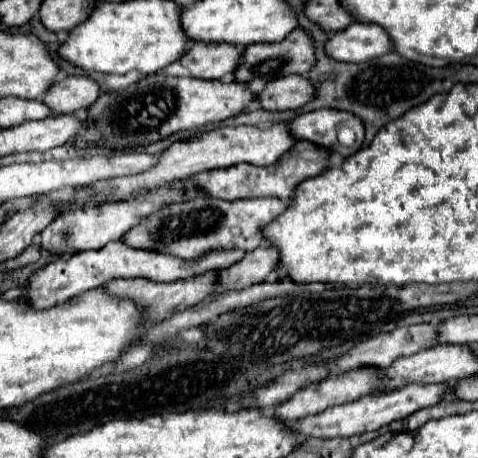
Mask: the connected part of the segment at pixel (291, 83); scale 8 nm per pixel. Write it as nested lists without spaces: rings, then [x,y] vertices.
[[[283,76],[273,80],[259,92],[259,102],[265,110],[297,110],[315,98],[315,86],[305,76]]]

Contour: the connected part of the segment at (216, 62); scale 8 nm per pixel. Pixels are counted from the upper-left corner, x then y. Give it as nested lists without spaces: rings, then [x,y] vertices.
[[[199,40],[181,56],[181,64],[191,72],[193,78],[219,80],[225,74],[233,74],[241,64],[241,58],[243,46]]]

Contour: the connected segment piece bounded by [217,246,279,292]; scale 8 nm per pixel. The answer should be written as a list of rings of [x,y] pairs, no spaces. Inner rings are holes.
[[[259,246],[253,252],[247,252],[245,258],[227,270],[219,272],[217,292],[225,290],[243,290],[251,284],[267,280],[267,276],[277,270],[279,266],[279,252],[273,246]]]

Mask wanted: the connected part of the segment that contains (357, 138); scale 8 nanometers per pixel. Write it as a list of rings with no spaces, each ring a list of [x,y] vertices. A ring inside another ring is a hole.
[[[313,110],[313,112],[303,112],[299,116],[295,116],[293,120],[287,122],[289,126],[289,134],[295,136],[295,140],[311,140],[319,146],[327,146],[335,152],[339,152],[341,156],[351,156],[355,154],[365,138],[365,128],[363,122],[359,118],[355,118],[351,112],[343,112],[343,110]],[[343,128],[349,128],[351,132],[351,140],[349,146],[341,144],[339,140],[339,132]]]

